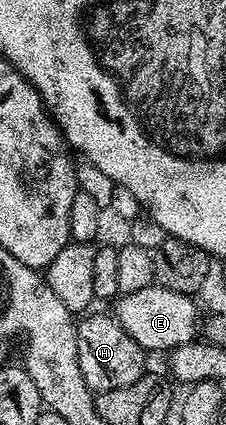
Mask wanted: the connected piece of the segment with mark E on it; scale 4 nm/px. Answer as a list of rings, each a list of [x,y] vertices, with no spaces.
[[[159,284],[143,287],[143,291],[126,293],[116,298],[117,310],[115,316],[118,323],[139,343],[139,347],[146,351],[165,349],[172,351],[181,345],[195,340],[199,333],[199,305],[188,293],[171,291]]]

